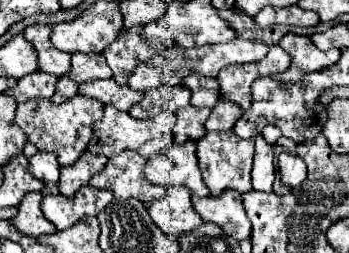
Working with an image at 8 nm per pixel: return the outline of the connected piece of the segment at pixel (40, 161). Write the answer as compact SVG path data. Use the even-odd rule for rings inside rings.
M38 151L32 159L30 159L30 167L28 167L40 181L58 181L60 175L60 165L56 161L54 155L50 153L42 153Z

